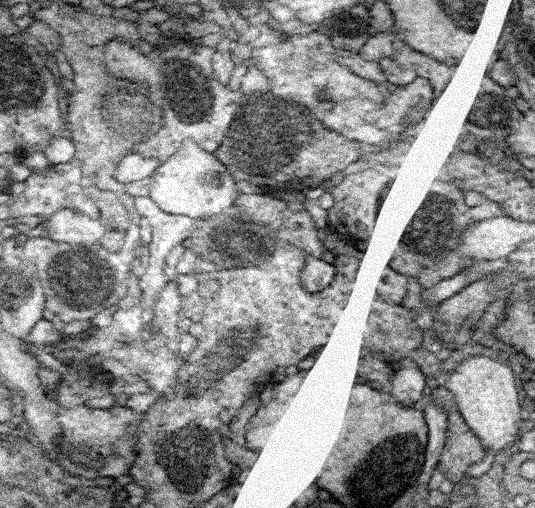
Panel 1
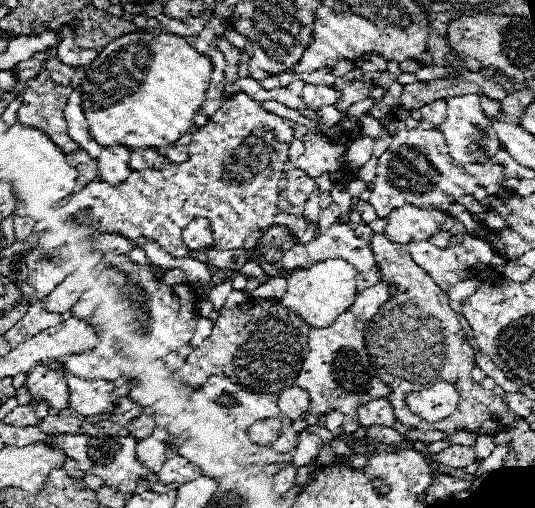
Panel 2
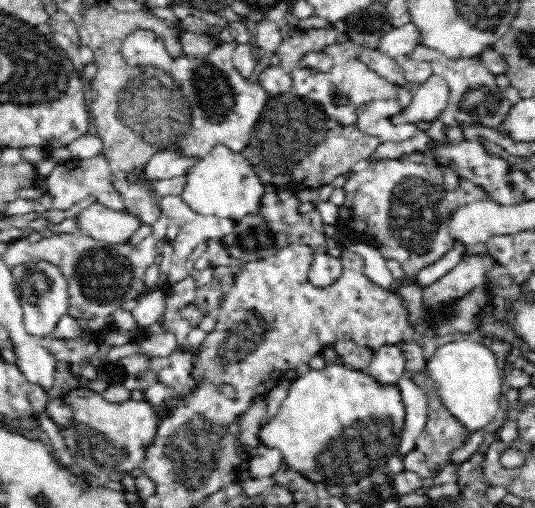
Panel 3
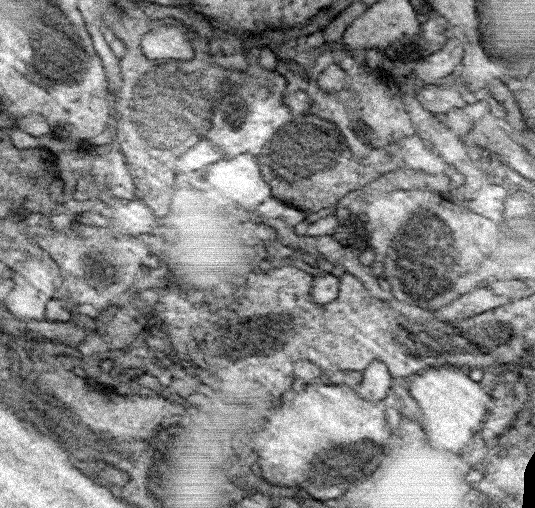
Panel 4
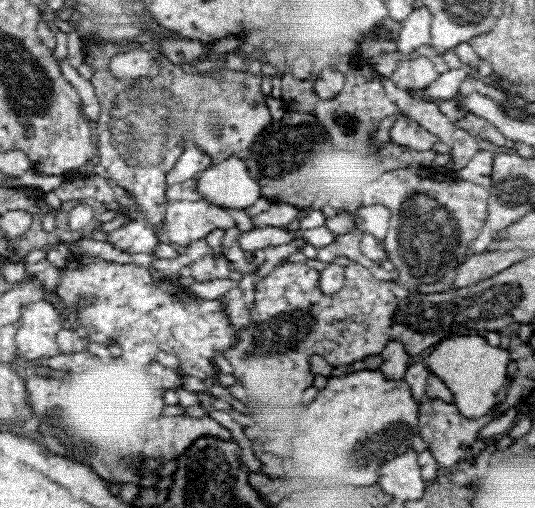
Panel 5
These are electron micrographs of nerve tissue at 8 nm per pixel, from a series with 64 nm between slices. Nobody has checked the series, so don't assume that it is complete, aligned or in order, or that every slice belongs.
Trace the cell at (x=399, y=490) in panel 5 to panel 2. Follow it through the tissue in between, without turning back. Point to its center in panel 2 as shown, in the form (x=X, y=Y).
(x=67, y=52)

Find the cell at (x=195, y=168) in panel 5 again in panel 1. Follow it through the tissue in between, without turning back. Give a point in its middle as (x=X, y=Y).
(x=131, y=168)

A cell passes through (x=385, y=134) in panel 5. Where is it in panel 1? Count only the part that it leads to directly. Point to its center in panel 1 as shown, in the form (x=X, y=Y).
(x=278, y=144)

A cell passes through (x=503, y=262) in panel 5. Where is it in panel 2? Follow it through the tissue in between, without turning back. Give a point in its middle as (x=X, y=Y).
(x=60, y=298)

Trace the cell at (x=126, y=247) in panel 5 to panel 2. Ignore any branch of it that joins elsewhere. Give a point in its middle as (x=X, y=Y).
(x=412, y=222)

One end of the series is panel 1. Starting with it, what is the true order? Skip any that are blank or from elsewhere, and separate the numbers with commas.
1, 3, 2, 4, 5

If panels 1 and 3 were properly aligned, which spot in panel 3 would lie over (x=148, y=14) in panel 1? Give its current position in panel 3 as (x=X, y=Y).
(x=171, y=9)

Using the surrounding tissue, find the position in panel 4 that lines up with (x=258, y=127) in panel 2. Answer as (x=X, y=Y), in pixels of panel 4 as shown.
(x=226, y=364)

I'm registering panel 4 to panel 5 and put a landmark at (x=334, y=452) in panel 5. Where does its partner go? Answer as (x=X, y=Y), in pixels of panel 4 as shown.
(x=302, y=460)

